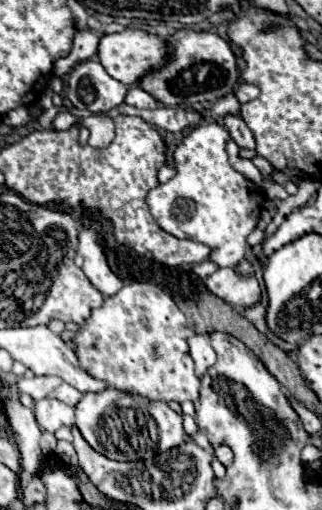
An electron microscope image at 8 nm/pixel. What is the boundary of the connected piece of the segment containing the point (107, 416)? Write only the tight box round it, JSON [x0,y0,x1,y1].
[75,389,185,461]

